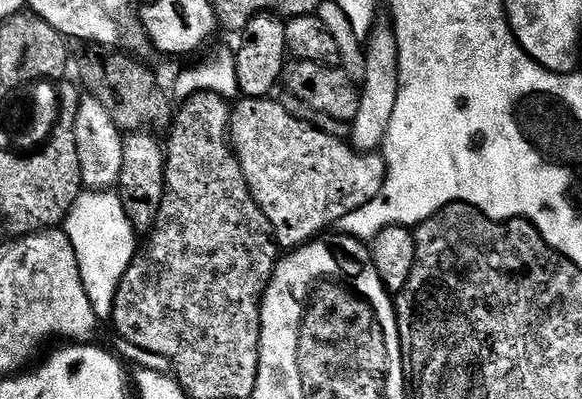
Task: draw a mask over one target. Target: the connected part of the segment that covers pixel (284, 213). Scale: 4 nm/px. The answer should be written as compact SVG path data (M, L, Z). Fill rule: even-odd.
M242 99L233 104L230 112L230 130L228 138L242 167L242 174L250 186L256 205L262 210L262 218L271 228L274 227L282 235L294 235L303 231L306 237L314 237L320 223L329 221L332 209L326 205L326 195L334 191L334 183L338 183L338 175L346 175L346 163L350 163L350 155L342 151L342 139L333 139L328 133L320 133L310 123L301 123L288 109L282 107L275 99Z

